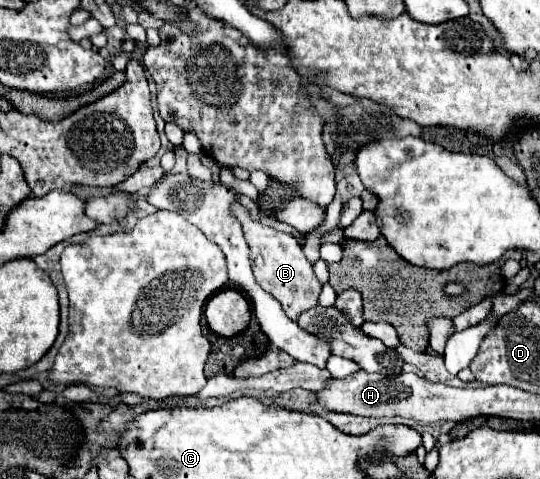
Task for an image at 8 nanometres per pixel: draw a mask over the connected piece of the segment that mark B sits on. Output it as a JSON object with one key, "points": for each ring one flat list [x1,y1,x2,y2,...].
{"points":[[235,202,231,206,233,216,241,222,243,232,245,232,245,240,251,248,251,262,253,262,253,274,257,284,269,292,275,300,279,300,279,304,283,306,285,314,295,320,303,310,309,310,311,306,317,304,317,298,321,294,321,282,317,280,309,260,305,258,299,242,289,234,289,232,281,232,275,230,271,226,261,224,259,220,253,220,251,214,247,212,247,208,239,202]]}

